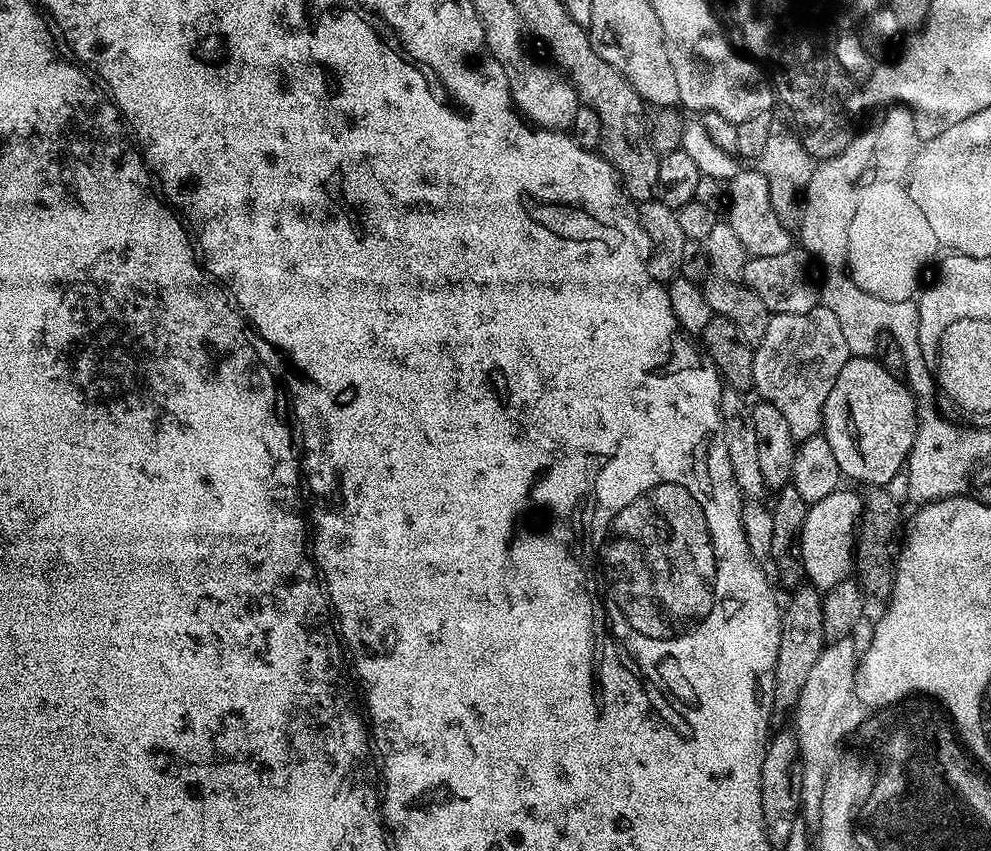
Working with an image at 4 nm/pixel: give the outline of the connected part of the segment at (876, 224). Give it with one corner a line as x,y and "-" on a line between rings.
892,191
888,198
888,210
883,212
882,220
866,218
866,208
860,202
860,209
852,224
852,246
845,260
846,270
855,285
872,297
894,302
912,300
919,291
920,274
926,264
941,249
941,244
934,237
934,230
926,216
919,209
914,196
907,194
900,198

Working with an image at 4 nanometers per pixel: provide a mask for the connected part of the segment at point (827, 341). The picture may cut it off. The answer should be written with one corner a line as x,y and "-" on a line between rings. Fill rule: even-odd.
818,306
806,314
773,314
766,326
766,334
762,334
760,343
755,345
752,353
752,386
755,395
760,395
759,399
763,403
778,406
778,411
786,417
786,422
790,425
790,434
797,442
808,440
823,429
826,394
834,390
834,382
849,358
850,353
846,346
846,338
842,334
842,326
838,326
838,318
834,318
830,309

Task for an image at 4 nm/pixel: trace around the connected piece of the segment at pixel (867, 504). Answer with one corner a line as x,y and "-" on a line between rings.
882,486
871,487
863,497
862,514
857,525
856,546
853,548
853,571
861,589
869,596
888,601
893,590
895,558
898,546
893,542
904,526
897,500

